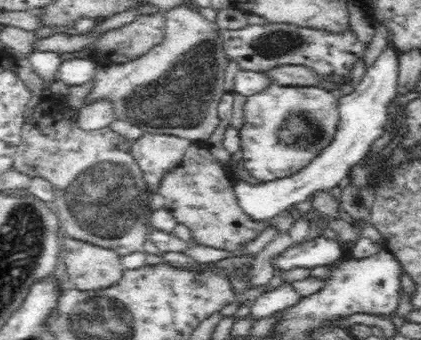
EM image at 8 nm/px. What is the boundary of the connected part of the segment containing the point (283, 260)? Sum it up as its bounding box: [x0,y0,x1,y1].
[268,236,345,273]

